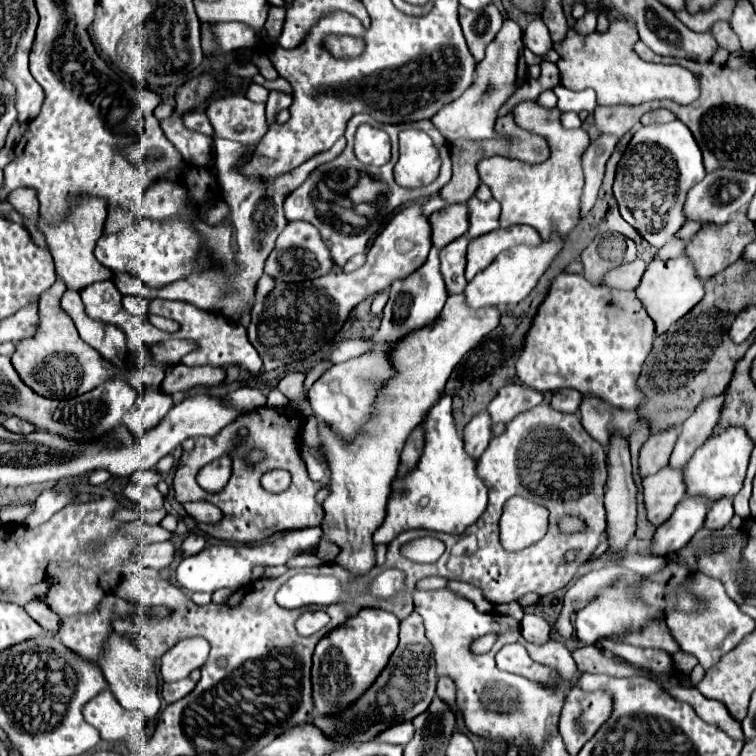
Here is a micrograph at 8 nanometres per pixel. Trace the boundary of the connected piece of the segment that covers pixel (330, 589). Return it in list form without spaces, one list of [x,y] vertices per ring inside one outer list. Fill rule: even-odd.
[[[310,573],[290,577],[276,593],[276,601],[286,609],[296,609],[302,605],[332,605],[340,597],[342,589],[334,577]]]

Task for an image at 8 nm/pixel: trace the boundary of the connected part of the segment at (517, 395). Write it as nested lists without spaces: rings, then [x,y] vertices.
[[[510,383],[504,385],[498,395],[488,405],[488,415],[492,423],[508,423],[518,413],[524,413],[544,401],[544,395],[532,387],[526,387],[522,383]]]

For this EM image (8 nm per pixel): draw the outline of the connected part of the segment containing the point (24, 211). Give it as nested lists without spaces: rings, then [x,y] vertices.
[[[16,189],[12,191],[12,197],[8,197],[10,205],[24,217],[24,229],[30,233],[32,241],[38,245],[38,247],[44,247],[48,249],[48,243],[46,243],[46,237],[44,233],[38,229],[38,209],[40,209],[40,203],[38,203],[38,193],[36,189]]]

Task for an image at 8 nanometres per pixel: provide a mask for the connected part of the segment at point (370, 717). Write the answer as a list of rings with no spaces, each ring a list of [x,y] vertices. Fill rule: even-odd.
[[[412,611],[400,625],[400,645],[392,653],[386,669],[376,679],[376,683],[350,707],[340,715],[322,717],[316,715],[314,723],[320,727],[330,739],[338,743],[364,743],[374,741],[374,737],[388,729],[390,725],[410,721],[416,715],[424,713],[436,695],[436,669],[432,659],[432,645],[426,639],[422,617]]]

